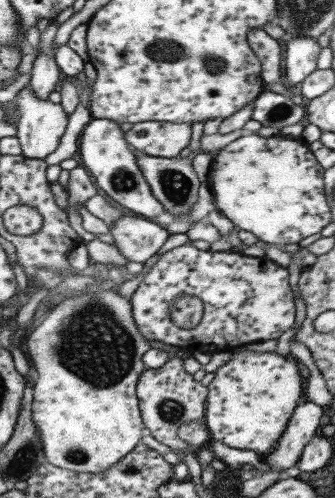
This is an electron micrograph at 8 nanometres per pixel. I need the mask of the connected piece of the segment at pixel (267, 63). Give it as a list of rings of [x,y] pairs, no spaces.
[[[251,29],[247,33],[247,42],[261,63],[263,83],[280,81],[280,45],[276,40],[262,29]]]

